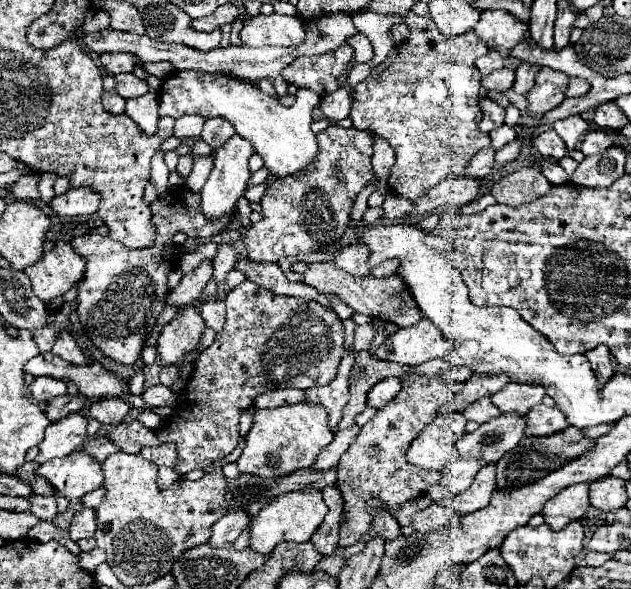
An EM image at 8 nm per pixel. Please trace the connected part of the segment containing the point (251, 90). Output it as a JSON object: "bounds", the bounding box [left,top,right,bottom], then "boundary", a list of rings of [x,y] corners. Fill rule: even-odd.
{"bounds":[160,72,320,178],"boundary":[[[172,72],[162,84],[160,92],[160,116],[180,118],[186,114],[198,114],[204,118],[226,118],[240,136],[252,140],[256,152],[264,160],[272,178],[286,178],[300,174],[314,164],[318,156],[318,140],[310,130],[312,110],[320,104],[320,98],[312,90],[298,90],[296,102],[284,108],[278,98],[272,98],[258,90],[258,86],[248,84],[238,78],[222,78],[214,74],[198,72]]]}

